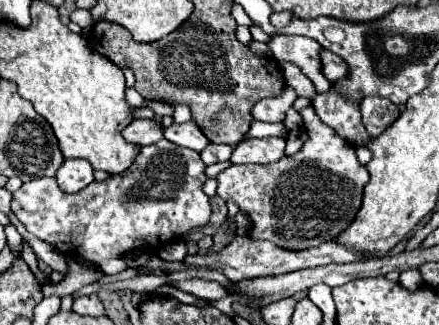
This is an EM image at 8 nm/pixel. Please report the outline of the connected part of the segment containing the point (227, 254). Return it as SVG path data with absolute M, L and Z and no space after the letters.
M235 235L235 239L227 247L223 247L219 251L205 253L205 255L199 255L199 253L187 255L183 259L183 263L187 267L217 269L231 281L243 281L243 279L251 279L251 277L281 275L281 273L307 269L307 267L319 267L319 265L329 265L329 263L353 263L353 261L365 261L365 259L371 259L371 257L359 257L359 255L347 251L339 243L327 243L327 245L321 245L315 249L303 249L303 251L289 251L289 249L283 249L283 247L271 243L271 241L253 241L251 237Z

